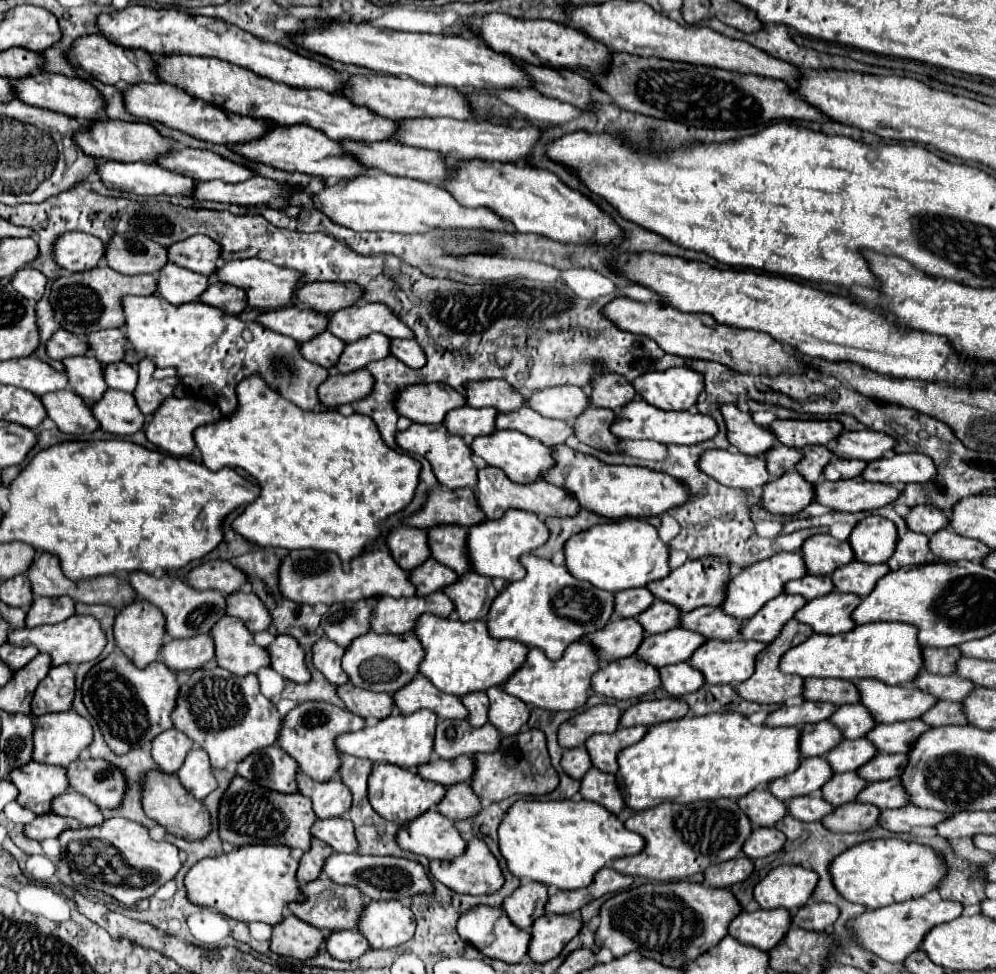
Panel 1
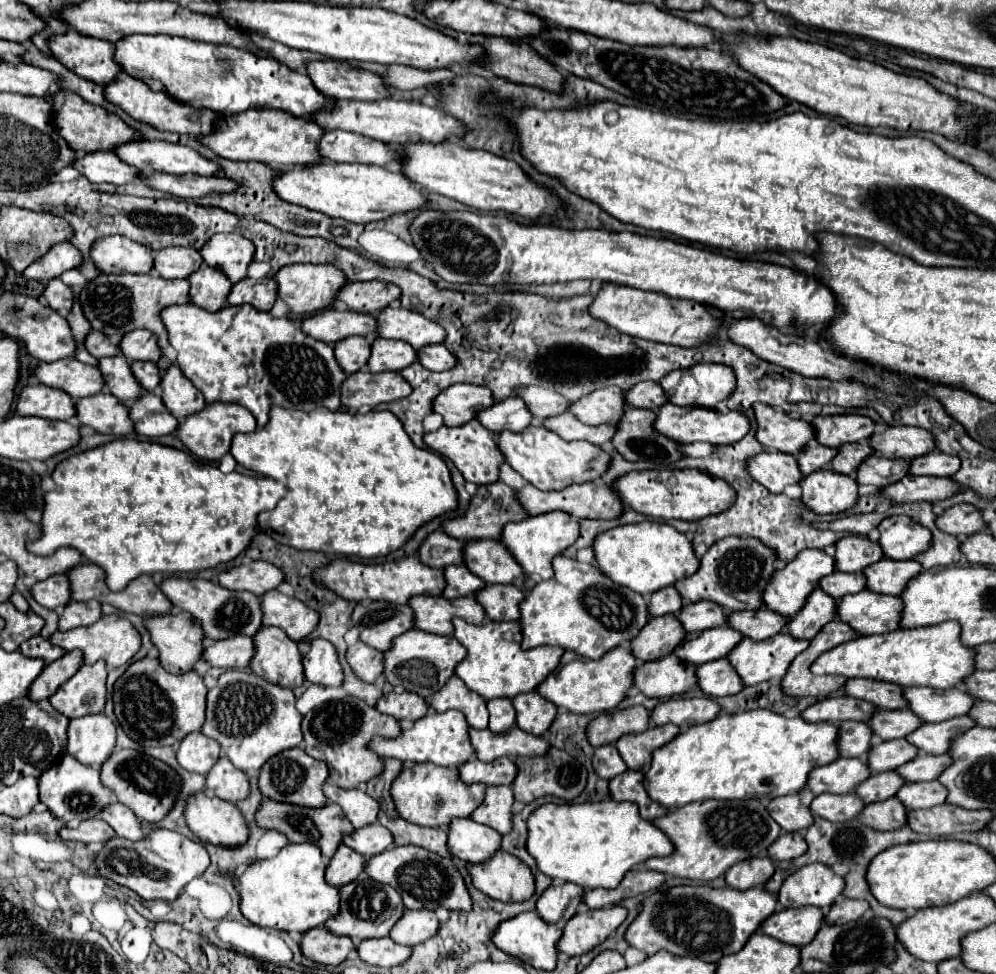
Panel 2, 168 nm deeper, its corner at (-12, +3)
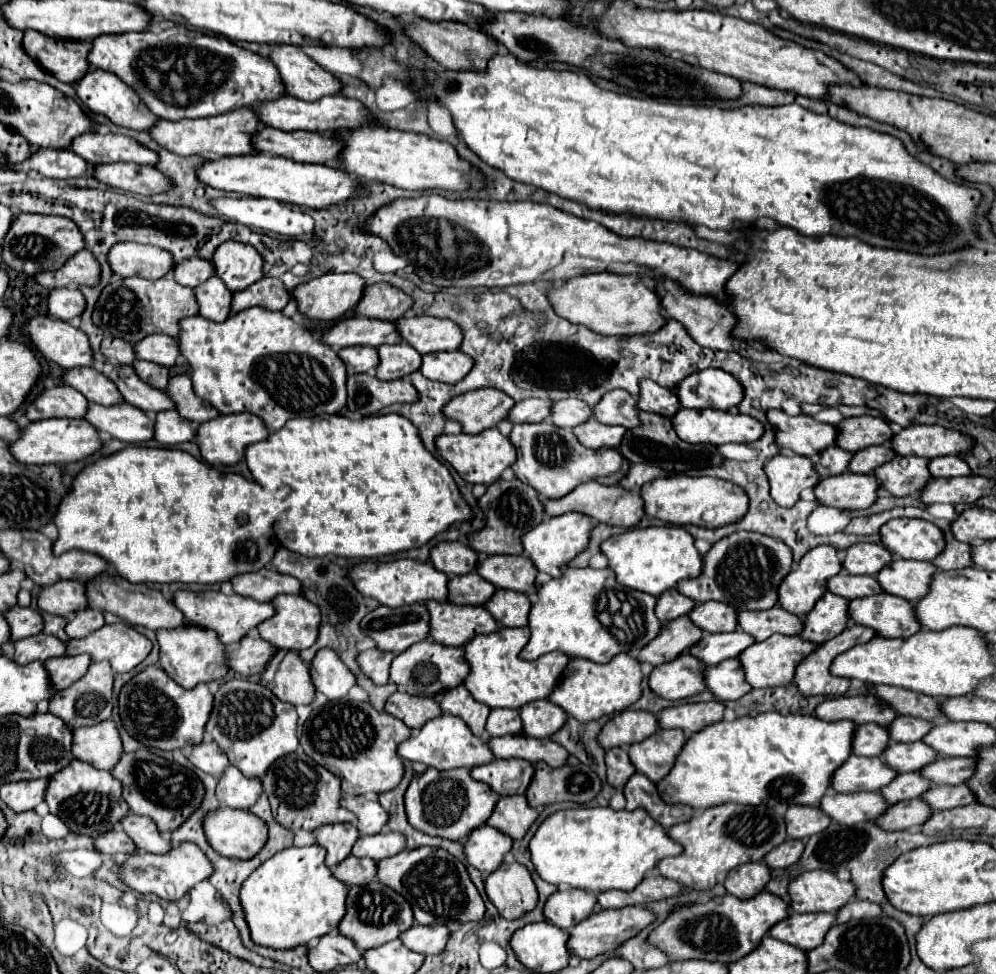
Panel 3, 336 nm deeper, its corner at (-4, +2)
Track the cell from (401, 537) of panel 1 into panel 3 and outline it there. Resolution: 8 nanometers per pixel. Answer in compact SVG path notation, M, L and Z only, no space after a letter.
M442 542L432 548L430 560L436 570L448 576L464 576L476 570L478 554L462 542Z

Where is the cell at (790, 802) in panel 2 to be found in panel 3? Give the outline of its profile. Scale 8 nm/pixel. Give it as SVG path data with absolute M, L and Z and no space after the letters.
M790 806L784 818L788 822L788 836L794 840L808 840L814 834L824 832L832 822L818 806Z

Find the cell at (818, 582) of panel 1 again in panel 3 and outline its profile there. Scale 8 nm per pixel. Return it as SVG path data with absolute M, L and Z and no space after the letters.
M848 572L836 574L836 578L832 578L832 582L828 582L828 588L830 588L830 592L844 596L848 600L884 592L880 582L874 576L852 576Z

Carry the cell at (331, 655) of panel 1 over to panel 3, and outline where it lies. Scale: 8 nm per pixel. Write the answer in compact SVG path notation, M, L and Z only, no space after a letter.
M378 648L364 650L358 656L358 664L362 672L374 682L374 684L388 684L390 682L390 664L396 654L382 652Z

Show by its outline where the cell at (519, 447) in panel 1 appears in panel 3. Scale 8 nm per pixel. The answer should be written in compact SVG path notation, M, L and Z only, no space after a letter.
M552 422L540 424L514 424L510 440L518 450L518 460L514 462L514 474L528 486L532 486L540 498L556 500L572 492L576 486L596 480L600 476L610 476L620 470L622 454L614 448L590 450L578 442L578 438L568 428L558 428Z

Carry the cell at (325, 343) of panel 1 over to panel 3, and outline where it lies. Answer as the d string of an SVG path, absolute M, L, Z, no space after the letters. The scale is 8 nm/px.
M354 346L354 348L344 348L338 352L342 362L348 368L348 374L358 374L358 372L368 372L374 370L380 362L378 350L372 346Z

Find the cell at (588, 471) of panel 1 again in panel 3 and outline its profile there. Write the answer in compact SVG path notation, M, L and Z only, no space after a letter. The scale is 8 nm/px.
M670 476L670 478L658 478L654 482L648 482L642 486L642 498L644 498L644 510L648 516L656 516L668 524L684 526L684 524L696 524L702 528L722 528L728 524L738 522L748 512L748 494L720 478L690 478L690 476Z

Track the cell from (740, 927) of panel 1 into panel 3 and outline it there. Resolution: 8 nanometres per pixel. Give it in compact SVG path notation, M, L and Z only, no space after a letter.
M834 912L820 914L790 914L784 922L778 922L768 934L776 940L792 944L802 950L812 950L824 942L826 932L834 926Z

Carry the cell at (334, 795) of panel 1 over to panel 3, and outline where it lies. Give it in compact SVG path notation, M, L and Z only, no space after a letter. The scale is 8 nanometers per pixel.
M352 796L352 798L344 798L344 808L354 812L358 822L358 830L366 836L366 834L380 834L384 830L384 826L388 824L388 812L380 806L378 800L370 800L366 796Z

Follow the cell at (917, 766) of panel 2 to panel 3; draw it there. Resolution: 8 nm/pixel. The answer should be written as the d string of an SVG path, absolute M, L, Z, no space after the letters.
M938 758L932 766L920 770L924 778L934 784L950 784L958 786L972 778L976 772L976 758Z

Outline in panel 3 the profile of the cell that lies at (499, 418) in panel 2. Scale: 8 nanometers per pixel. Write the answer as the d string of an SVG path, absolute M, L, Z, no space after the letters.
M530 398L516 402L512 408L510 420L512 422L544 422L552 414L552 400L550 398Z

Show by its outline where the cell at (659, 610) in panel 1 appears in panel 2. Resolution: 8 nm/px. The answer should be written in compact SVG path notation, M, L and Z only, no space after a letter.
M710 601L684 603L678 613L678 621L688 633L694 633L694 631L726 625L726 613L716 603L710 603Z

